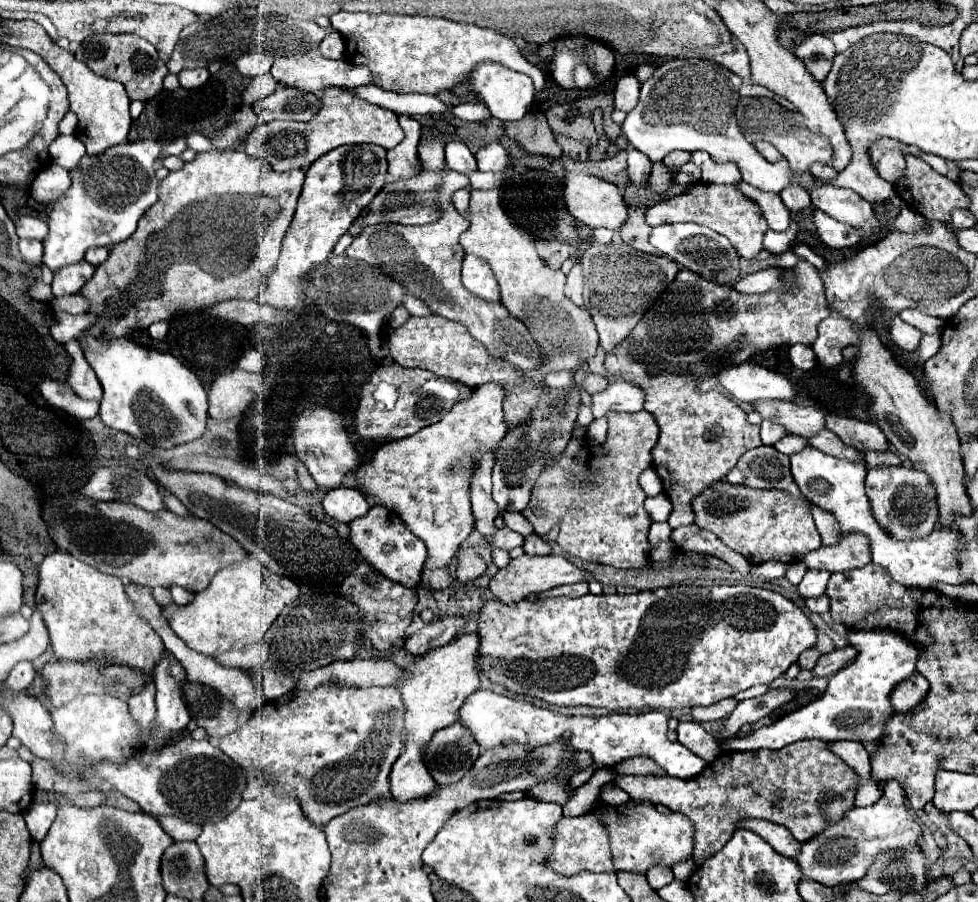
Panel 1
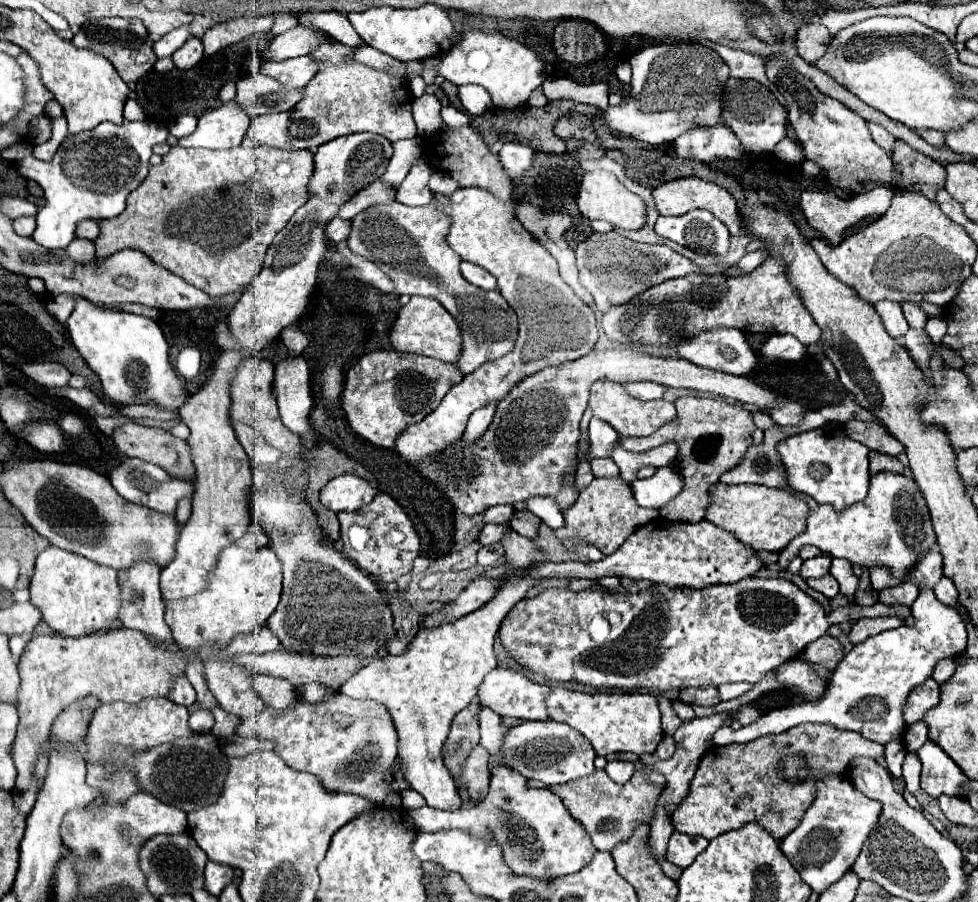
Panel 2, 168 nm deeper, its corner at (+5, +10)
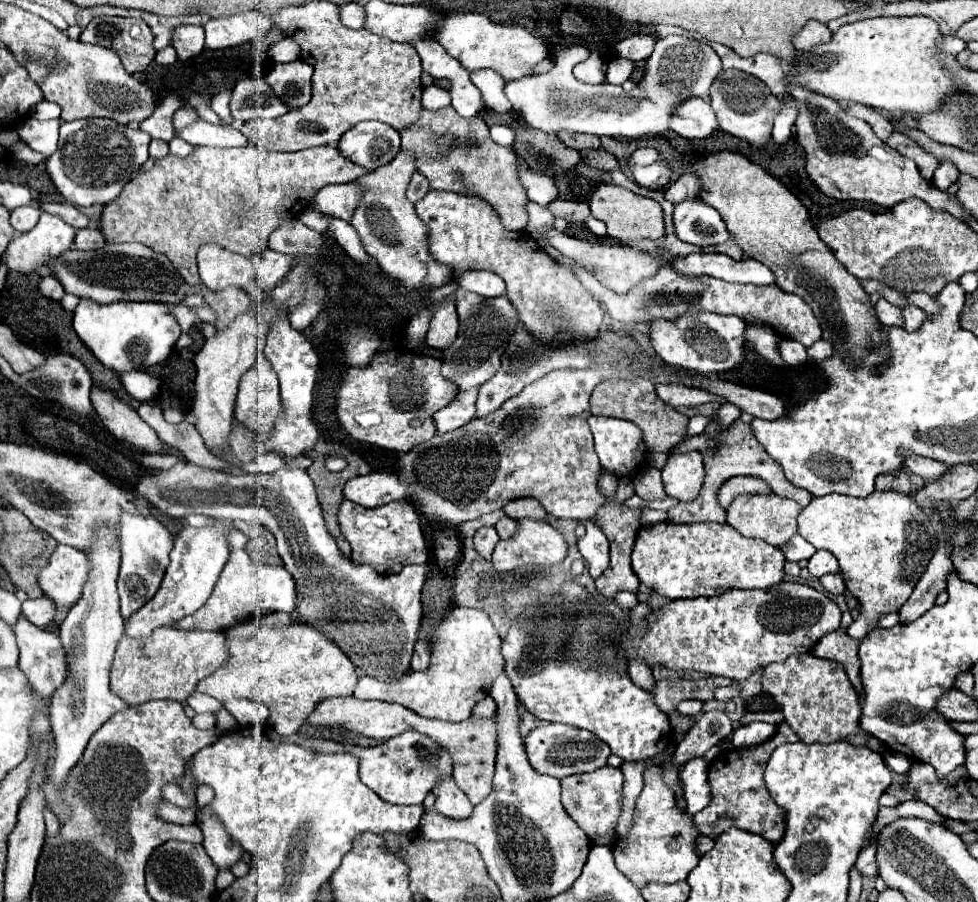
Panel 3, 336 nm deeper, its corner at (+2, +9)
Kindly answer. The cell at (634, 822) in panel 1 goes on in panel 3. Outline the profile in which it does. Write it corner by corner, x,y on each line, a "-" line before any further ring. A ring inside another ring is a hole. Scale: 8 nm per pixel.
603,767
593,773
569,775
561,781
561,801
565,811
575,819
575,823
593,839
597,835
607,835
615,831
619,813
621,813
621,799
623,799
623,773
615,767

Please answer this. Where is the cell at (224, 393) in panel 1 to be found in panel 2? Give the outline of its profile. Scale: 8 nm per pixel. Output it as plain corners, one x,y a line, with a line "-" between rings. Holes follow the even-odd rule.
258,356
246,358
236,368
236,372
230,380
230,398
232,398
230,418
256,428
282,454
286,454
290,458
298,458
300,456
300,438
296,434
292,434
290,430
286,430
286,426
280,422
278,406
272,396
272,376
274,376
274,366
270,360
258,358

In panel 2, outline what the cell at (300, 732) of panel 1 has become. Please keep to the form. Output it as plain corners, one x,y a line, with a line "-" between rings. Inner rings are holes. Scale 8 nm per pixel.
336,692
332,702
310,706
310,702
296,698
288,710
268,710
266,706
260,714
244,718
236,728
236,734
274,742
274,752
288,766
316,774
326,790
360,794
376,804
384,804
388,798
384,774
388,772
388,766
396,762
398,734
388,708
376,700
354,700

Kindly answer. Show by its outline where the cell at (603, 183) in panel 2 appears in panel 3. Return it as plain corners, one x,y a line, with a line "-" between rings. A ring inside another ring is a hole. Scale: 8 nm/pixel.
601,185
593,193
589,205
591,205
591,215
607,225
607,235
623,243
633,243
639,239
661,239
667,235
665,221
663,221
663,209
657,201
649,197
635,195
617,185

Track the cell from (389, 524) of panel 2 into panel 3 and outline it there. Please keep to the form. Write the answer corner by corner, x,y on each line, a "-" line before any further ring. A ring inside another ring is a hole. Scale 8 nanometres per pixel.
345,499
337,511
339,527
343,537
353,549
353,561
359,565
369,565
381,575
399,573
405,565
427,563
427,547
419,523
419,515
407,501
393,501
375,509
359,507

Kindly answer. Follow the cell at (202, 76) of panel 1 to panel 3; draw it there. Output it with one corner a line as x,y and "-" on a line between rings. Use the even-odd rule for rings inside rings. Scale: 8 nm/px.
179,25
173,31
173,41
171,45
177,49
177,55
181,61
187,61
203,51
203,27
193,27
193,25

